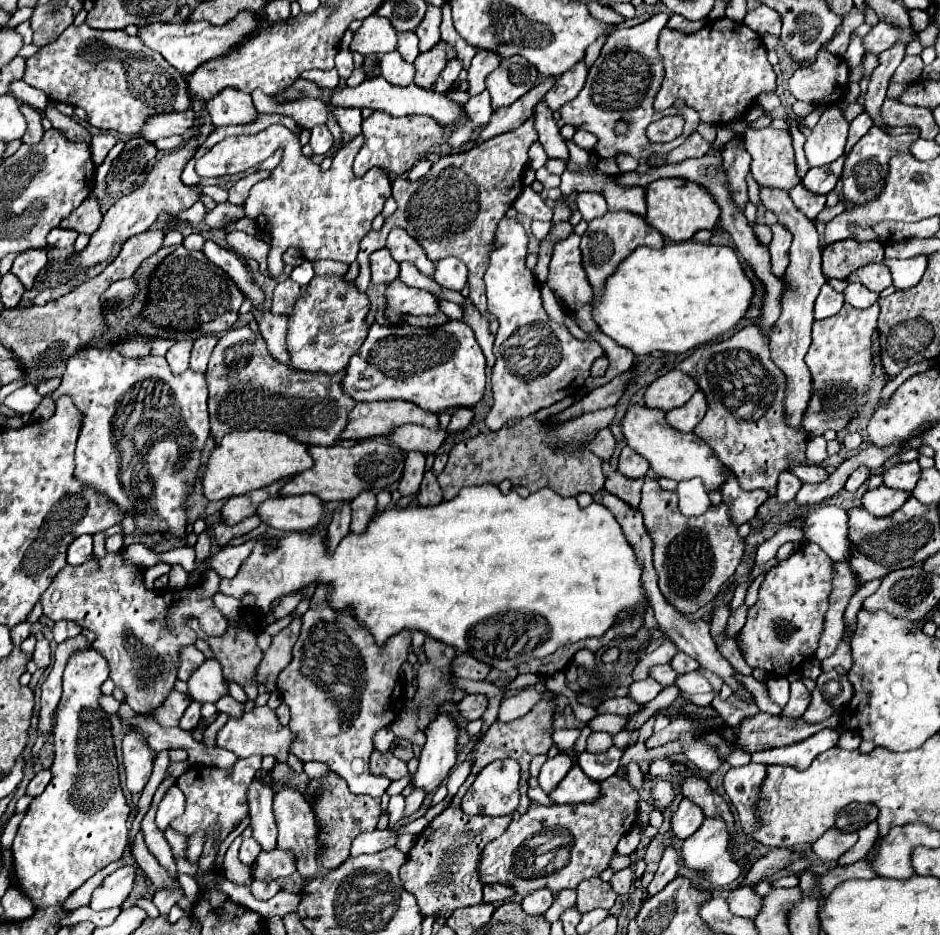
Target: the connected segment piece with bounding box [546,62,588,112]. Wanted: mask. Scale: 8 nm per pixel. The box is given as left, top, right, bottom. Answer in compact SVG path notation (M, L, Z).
M584 62L576 64L570 72L566 72L564 76L558 78L558 84L554 84L554 88L550 88L550 92L546 94L546 104L552 112L556 112L560 106L564 106L566 102L570 102L574 96L578 96L578 92L584 86L588 68L584 66Z

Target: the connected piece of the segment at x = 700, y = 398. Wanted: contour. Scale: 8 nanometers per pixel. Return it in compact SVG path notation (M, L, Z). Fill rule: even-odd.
M698 390L684 406L670 410L666 414L666 422L680 432L692 432L694 426L704 418L704 414L706 414L706 396L702 390Z

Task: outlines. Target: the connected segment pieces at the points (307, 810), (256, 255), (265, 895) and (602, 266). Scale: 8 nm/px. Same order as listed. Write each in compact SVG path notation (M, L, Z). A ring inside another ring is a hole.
M288 784L280 786L274 794L274 816L276 816L276 826L278 826L278 848L280 850L292 850L294 856L298 858L298 874L302 880L312 880L318 872L318 822L316 816L312 814L310 804Z
M234 230L234 232L226 232L226 242L230 244L230 248L240 256L240 258L254 258L258 264L260 264L260 272L264 276L268 276L268 270L266 270L266 256L268 256L268 250L270 246L256 238L256 236L250 236L246 232L240 232L240 230Z
M252 880L252 894L258 898L258 900L270 900L278 890L280 890L280 884L278 880L270 880L270 882L262 882L262 880Z
M606 212L602 218L594 218L588 224L588 230L582 236L582 266L586 270L586 276L594 288L594 292L600 292L606 284L606 280L614 274L618 264L626 260L638 246L650 246L650 248L662 248L664 238L654 228L646 224L646 220L638 214L630 212Z

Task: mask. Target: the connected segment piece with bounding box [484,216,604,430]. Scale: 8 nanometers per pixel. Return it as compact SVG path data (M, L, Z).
M505 216L498 224L484 276L488 312L500 322L494 344L496 366L492 370L494 406L486 416L486 426L490 430L502 428L512 416L526 418L540 408L576 394L590 376L592 362L604 354L598 342L576 340L566 328L548 318L542 308L538 282L526 268L526 244L528 236L524 227L516 218Z

